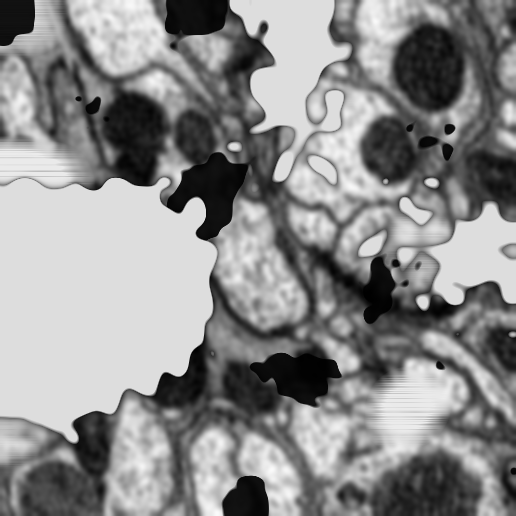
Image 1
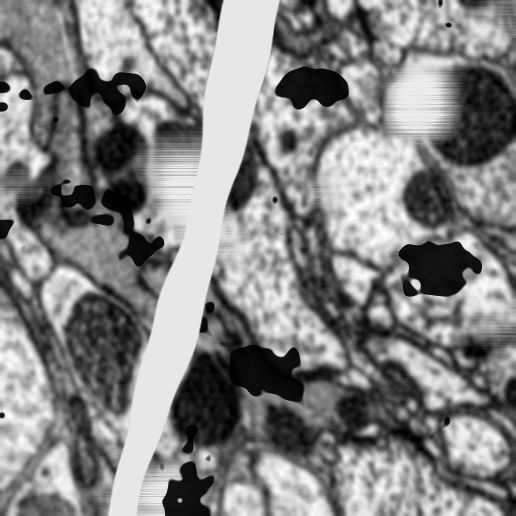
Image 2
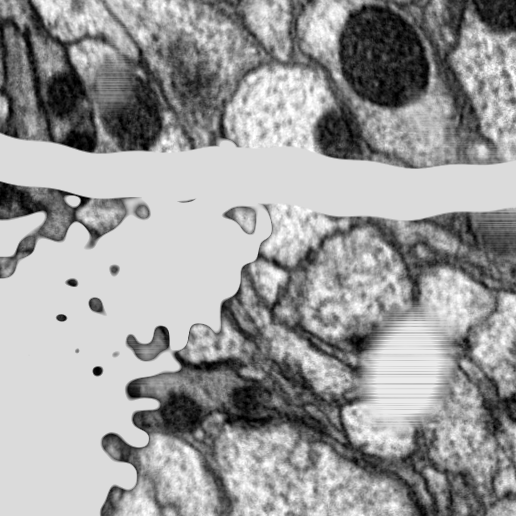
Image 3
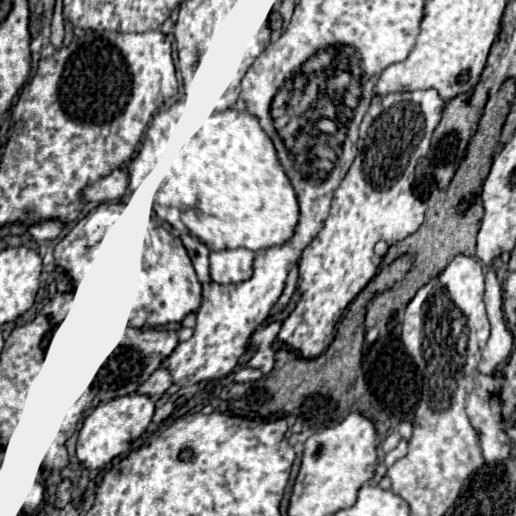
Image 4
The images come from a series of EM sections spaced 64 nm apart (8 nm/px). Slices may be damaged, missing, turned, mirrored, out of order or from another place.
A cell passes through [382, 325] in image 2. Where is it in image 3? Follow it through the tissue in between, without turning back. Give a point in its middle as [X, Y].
[287, 309]

